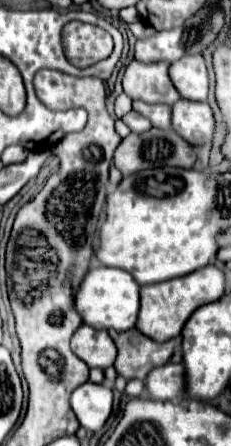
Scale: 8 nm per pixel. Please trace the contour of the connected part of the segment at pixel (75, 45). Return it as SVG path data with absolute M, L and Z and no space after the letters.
M71 21L63 27L63 51L65 57L69 57L69 63L85 69L113 51L113 39L97 25Z

